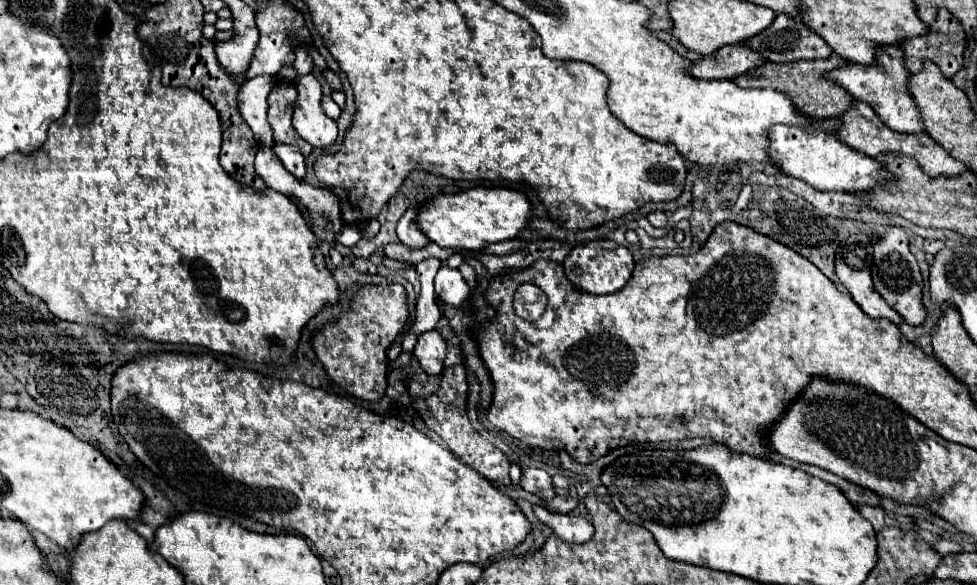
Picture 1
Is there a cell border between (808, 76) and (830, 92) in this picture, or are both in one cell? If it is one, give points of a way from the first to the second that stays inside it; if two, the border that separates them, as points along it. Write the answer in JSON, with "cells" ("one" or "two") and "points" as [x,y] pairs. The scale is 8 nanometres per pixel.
{"cells":"one","points":[[819,86]]}

